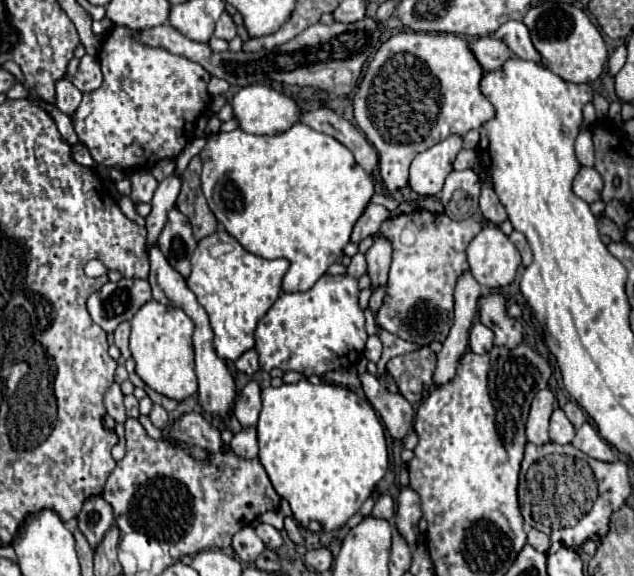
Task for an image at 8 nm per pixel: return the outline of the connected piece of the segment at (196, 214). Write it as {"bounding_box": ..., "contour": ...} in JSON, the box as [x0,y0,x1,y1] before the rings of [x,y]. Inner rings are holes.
{"bounding_box":[175,156,217,240],"contour":[[[193,156],[187,170],[181,174],[181,192],[175,202],[177,210],[181,210],[181,214],[185,214],[189,218],[189,222],[193,226],[193,236],[197,240],[201,240],[217,230],[217,218],[213,216],[213,212],[209,210],[209,206],[205,202],[205,196],[201,192],[199,174],[201,174],[201,158]]]}

